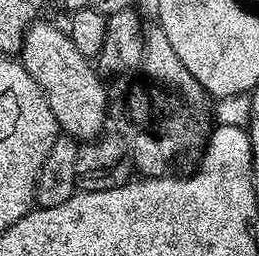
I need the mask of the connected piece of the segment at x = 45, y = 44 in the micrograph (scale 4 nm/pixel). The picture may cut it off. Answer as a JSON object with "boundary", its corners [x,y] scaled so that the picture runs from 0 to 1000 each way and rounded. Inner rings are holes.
{"boundary":[[[147,74],[112,105],[93,145],[93,180],[77,188],[69,234],[93,273],[147,324],[162,371],[178,371],[178,402],[193,402],[193,434],[208,434],[208,465],[232,484],[236,523],[282,535],[301,559],[363,551],[405,516],[417,465],[417,355],[375,258],[263,148],[259,125],[174,74]]]}

